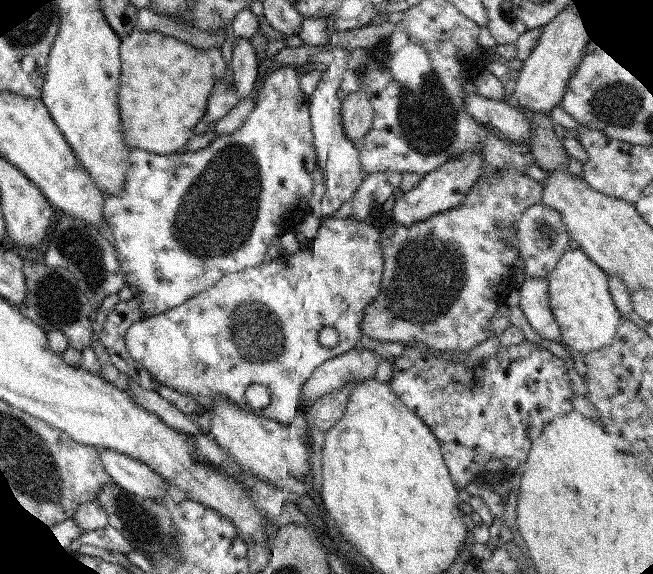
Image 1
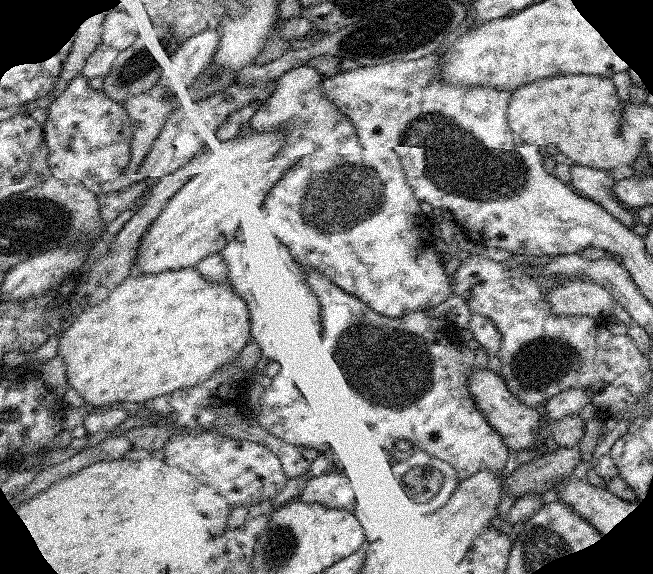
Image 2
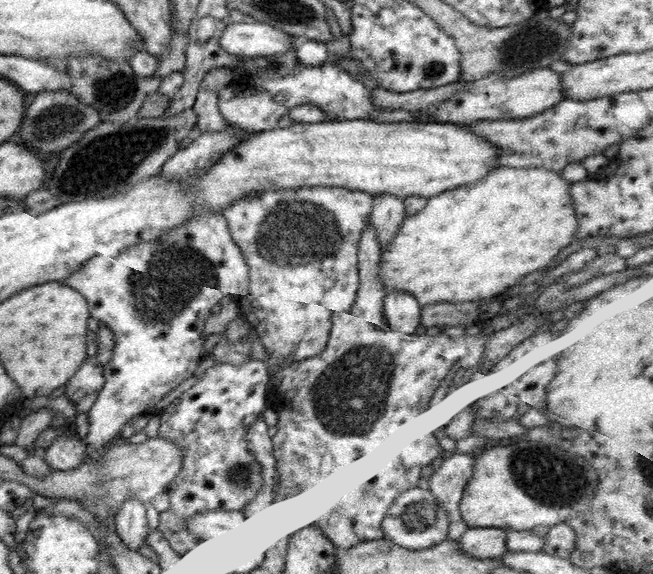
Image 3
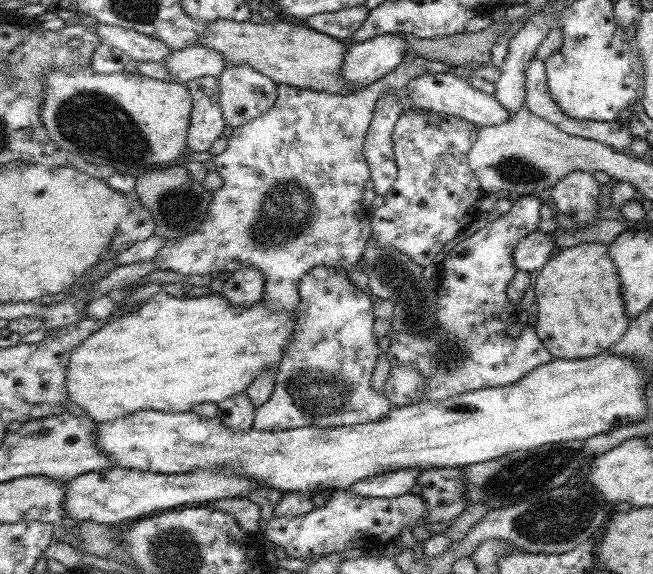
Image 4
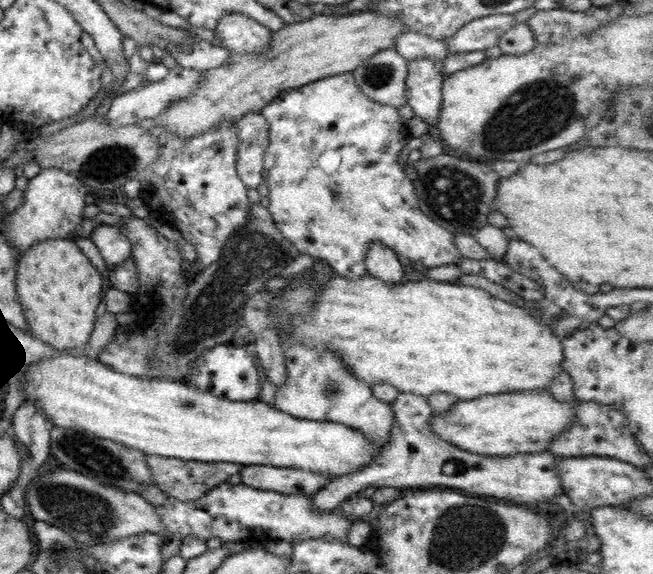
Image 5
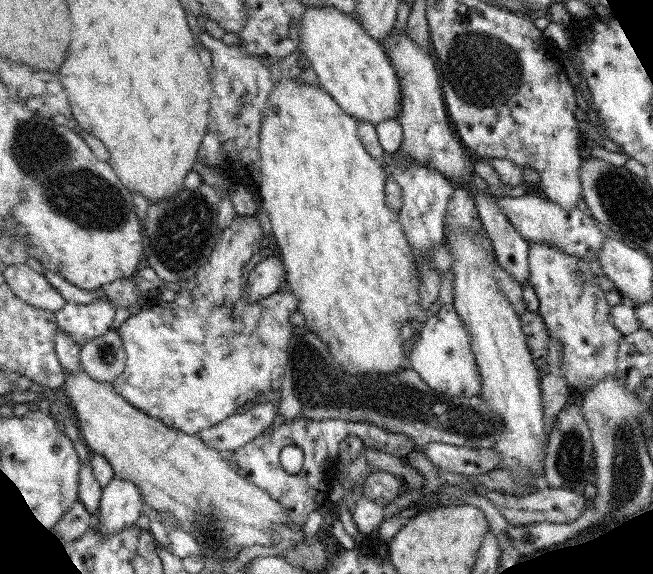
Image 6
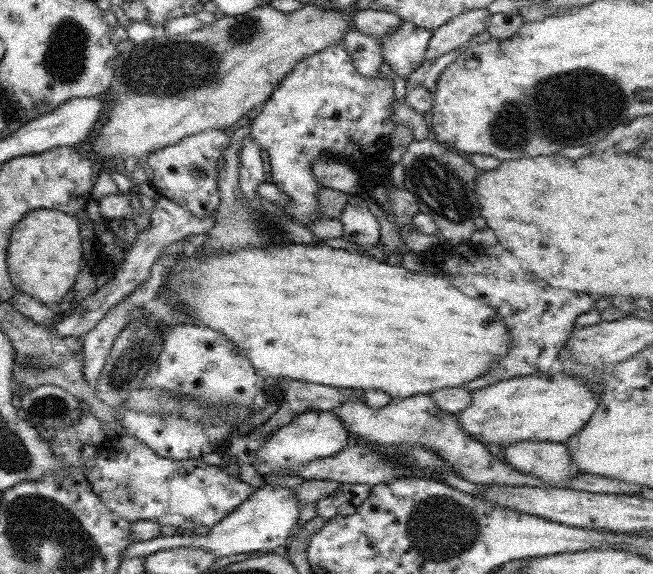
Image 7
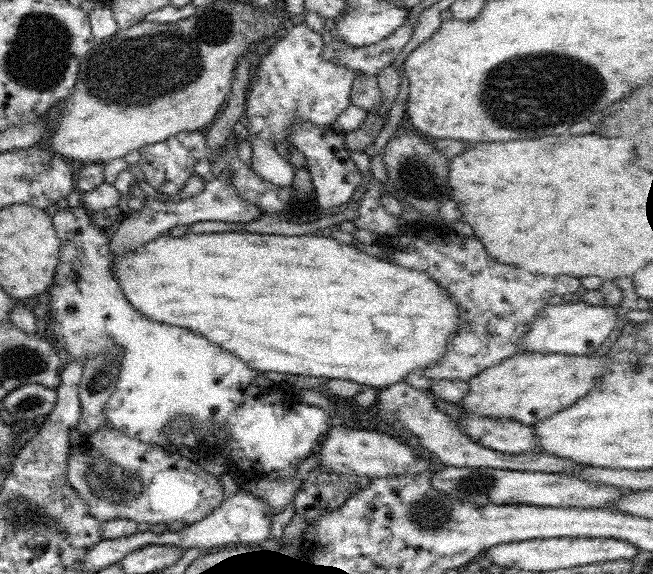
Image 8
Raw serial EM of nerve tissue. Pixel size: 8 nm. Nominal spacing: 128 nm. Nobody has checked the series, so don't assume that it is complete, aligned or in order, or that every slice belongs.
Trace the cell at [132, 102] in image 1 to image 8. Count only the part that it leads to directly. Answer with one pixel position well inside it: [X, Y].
[20, 249]

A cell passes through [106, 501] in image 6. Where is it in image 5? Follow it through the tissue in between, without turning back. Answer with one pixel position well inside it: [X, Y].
[236, 32]

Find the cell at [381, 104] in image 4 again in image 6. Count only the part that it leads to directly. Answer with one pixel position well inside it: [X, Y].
[228, 436]

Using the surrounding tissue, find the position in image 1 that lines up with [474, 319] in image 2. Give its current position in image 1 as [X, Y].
[378, 186]

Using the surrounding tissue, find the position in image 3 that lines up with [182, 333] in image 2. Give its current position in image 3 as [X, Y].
[470, 244]

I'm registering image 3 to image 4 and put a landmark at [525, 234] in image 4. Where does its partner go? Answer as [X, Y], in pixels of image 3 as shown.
[105, 400]

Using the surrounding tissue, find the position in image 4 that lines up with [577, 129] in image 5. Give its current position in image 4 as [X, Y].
[57, 145]

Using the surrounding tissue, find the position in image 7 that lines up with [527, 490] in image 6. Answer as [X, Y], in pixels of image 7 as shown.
[52, 364]

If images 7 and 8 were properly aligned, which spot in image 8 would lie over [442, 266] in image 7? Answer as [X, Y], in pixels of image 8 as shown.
[421, 253]

